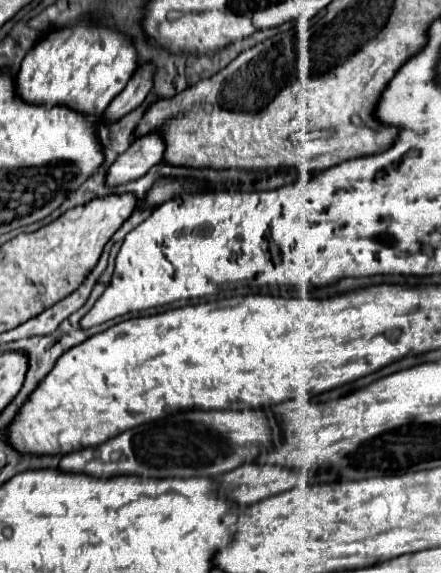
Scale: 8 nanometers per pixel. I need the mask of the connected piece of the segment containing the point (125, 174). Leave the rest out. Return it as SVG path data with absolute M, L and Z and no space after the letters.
M157 133L135 139L133 145L125 153L121 153L115 159L115 163L107 169L105 185L113 189L143 177L153 165L161 163L163 151L165 151L165 143Z

